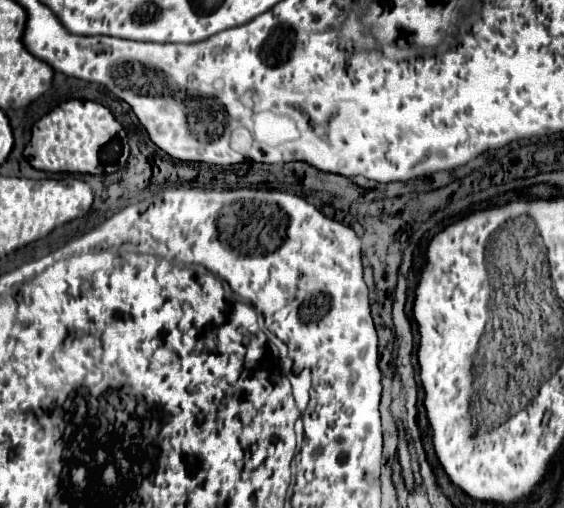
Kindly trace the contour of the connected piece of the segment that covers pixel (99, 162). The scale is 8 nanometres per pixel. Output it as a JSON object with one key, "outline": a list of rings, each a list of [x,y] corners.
{"outline":[[[72,98],[56,106],[32,128],[24,158],[36,170],[68,174],[112,174],[128,160],[128,134],[102,104]]]}

